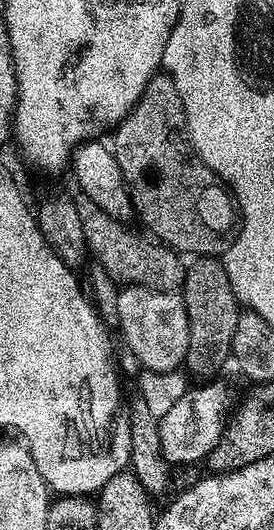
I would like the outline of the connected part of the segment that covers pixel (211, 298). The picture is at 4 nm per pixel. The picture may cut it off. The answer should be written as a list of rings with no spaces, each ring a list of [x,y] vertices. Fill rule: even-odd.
[[[204,255],[193,265],[187,266],[182,296],[190,335],[188,336],[187,368],[192,368],[192,373],[198,379],[216,379],[220,376],[220,368],[224,360],[229,360],[234,339],[234,327],[238,327],[238,319],[242,306],[236,299],[236,292],[224,270],[223,260],[212,255]]]

